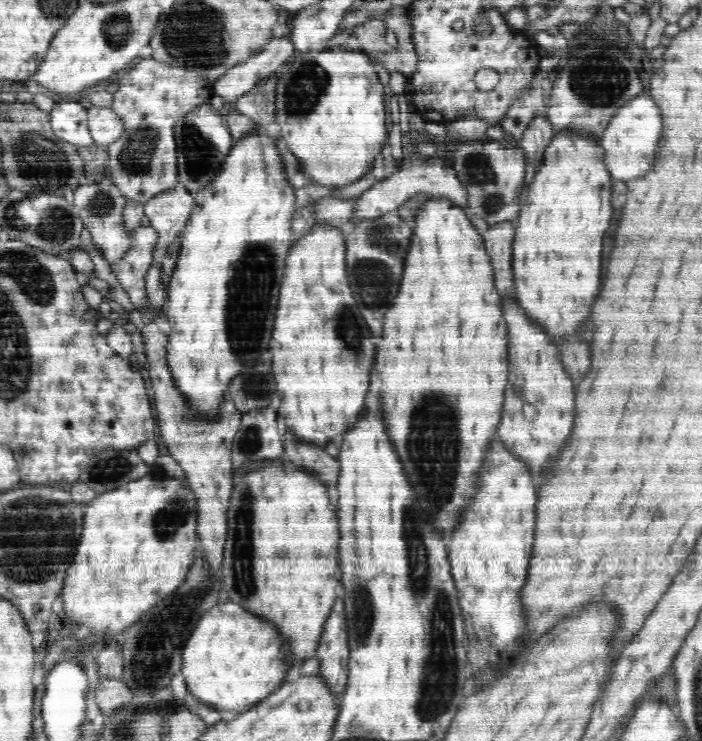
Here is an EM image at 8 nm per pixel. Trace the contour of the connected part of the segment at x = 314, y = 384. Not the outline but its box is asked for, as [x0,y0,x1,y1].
[270,225,376,446]

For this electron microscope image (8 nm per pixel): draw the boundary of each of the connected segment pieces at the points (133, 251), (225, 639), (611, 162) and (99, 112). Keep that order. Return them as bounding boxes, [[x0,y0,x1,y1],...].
[[109,225,158,310],[181,600,288,713],[599,94,662,180],[88,106,123,147]]

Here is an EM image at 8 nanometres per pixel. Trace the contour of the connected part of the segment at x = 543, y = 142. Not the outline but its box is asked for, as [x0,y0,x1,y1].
[519,113,554,166]

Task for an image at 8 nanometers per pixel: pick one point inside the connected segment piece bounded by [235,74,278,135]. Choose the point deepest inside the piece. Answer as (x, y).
(259, 104)

